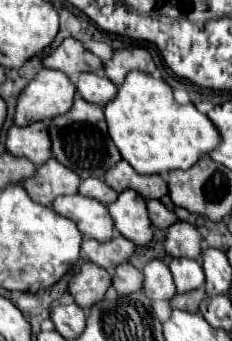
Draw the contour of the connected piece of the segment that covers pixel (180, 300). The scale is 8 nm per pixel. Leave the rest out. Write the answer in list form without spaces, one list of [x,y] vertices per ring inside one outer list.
[[[204,287],[200,289],[194,289],[194,291],[188,291],[188,293],[176,293],[172,299],[170,299],[170,307],[172,309],[184,309],[184,311],[190,311],[190,313],[196,313],[198,311],[198,305],[202,301],[202,297],[206,295]]]

